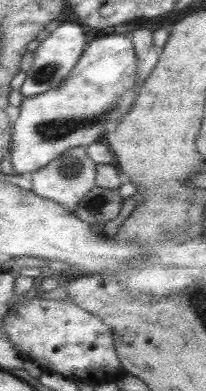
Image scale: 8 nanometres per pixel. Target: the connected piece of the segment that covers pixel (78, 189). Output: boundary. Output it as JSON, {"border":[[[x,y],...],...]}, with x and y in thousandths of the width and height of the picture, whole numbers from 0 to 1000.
{"border":[[[408,376],[330,379],[291,399],[218,419],[204,430],[180,430],[146,445],[146,488],[175,504],[257,514],[330,545],[350,545],[379,517],[461,476],[466,419],[417,399]]]}

